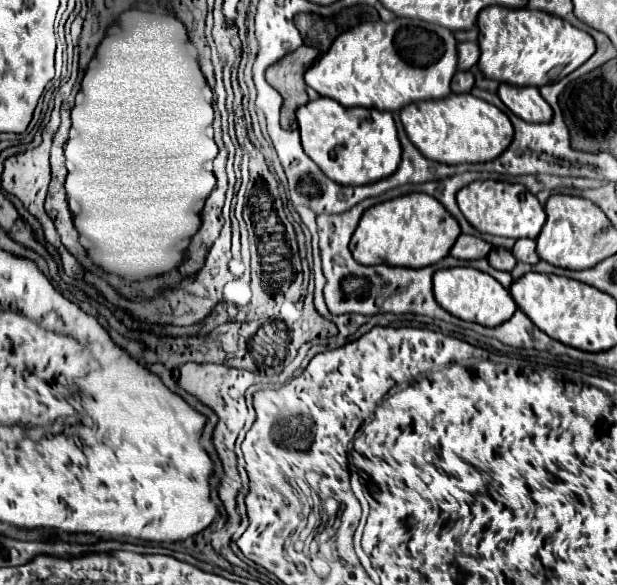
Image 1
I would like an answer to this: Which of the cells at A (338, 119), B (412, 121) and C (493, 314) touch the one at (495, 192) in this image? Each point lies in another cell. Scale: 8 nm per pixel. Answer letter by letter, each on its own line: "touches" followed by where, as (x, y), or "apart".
A: apart
B: apart
C: apart

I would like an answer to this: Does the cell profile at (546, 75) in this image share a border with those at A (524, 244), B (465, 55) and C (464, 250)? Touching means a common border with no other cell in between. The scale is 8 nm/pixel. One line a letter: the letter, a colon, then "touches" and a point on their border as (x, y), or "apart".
A: apart
B: touches (479, 51)
C: apart

